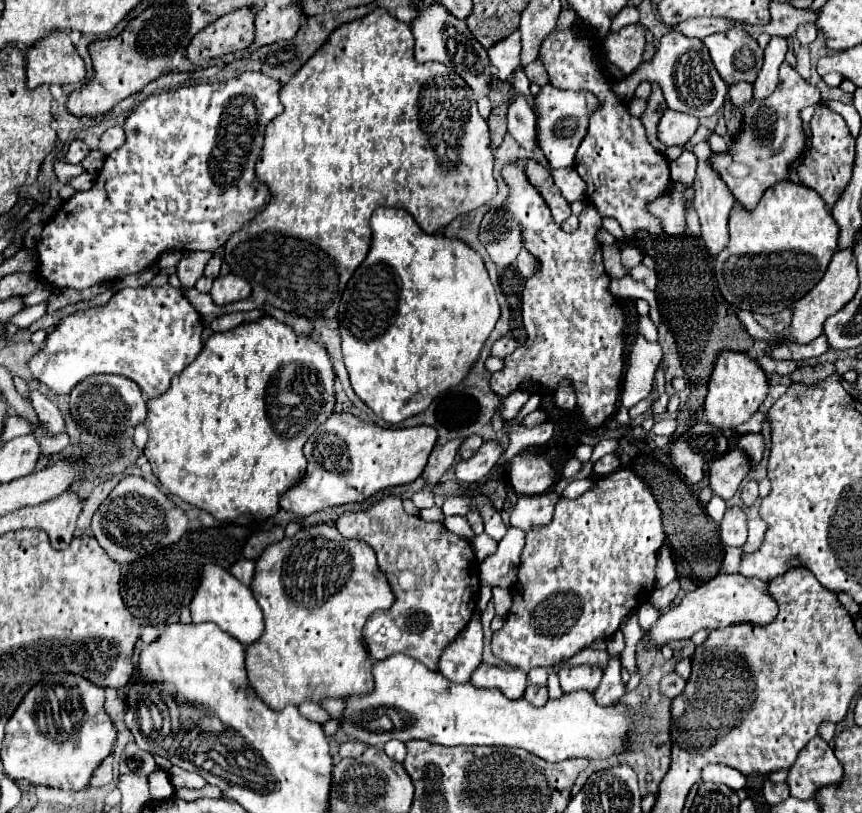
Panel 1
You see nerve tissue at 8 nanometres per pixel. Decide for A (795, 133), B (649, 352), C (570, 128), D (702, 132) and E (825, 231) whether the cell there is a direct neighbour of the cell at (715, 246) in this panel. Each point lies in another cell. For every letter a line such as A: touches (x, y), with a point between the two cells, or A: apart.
A: touches (722, 178)
B: apart
C: apart
D: touches (698, 143)
E: touches (727, 230)

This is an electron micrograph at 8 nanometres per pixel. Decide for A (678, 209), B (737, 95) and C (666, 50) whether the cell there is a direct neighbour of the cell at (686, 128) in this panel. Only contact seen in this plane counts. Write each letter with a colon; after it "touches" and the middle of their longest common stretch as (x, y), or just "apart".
A: apart
B: apart
C: touches (685, 113)

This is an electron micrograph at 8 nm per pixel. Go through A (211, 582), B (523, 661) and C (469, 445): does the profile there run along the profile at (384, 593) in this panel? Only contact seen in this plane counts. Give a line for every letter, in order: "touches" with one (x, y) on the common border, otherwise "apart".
A: touches (262, 616)
B: apart
C: apart

